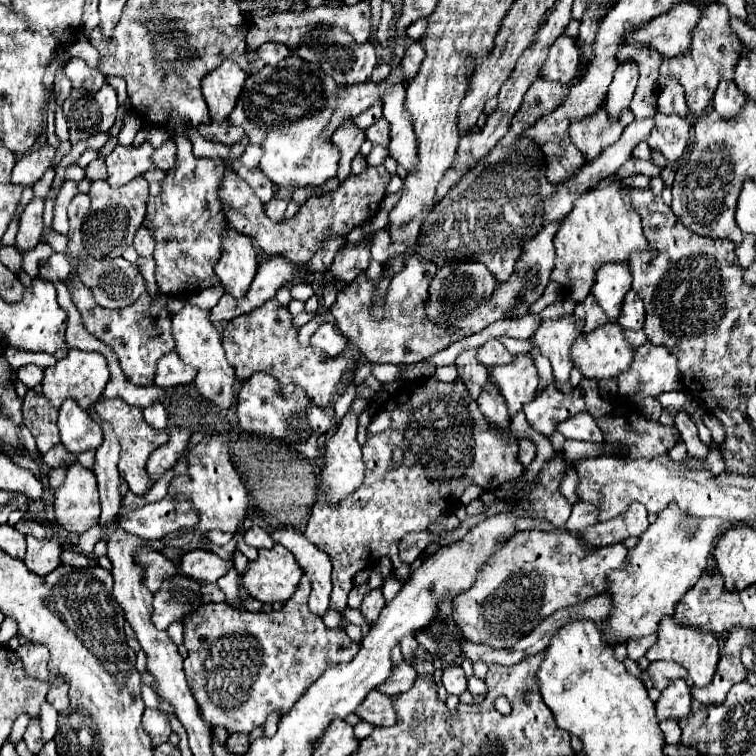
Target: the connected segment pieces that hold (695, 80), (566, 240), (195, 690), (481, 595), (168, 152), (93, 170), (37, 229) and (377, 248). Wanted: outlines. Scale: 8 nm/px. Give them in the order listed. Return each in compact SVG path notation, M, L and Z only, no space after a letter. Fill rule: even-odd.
M712 1L708 5L700 5L700 9L702 9L702 17L698 19L698 25L694 27L690 53L686 53L686 57L662 57L660 77L658 77L660 87L666 85L668 79L676 79L684 87L686 103L688 103L688 107L690 107L690 111L694 115L700 115L702 111L706 111L706 107L712 101L714 89L718 87L720 81L733 80L734 69L736 68L738 57L742 53L740 39L730 29L728 9L722 3L716 3L716 1ZM704 25L714 25L716 29L704 29Z
M606 177L594 189L586 191L574 201L574 209L562 221L554 235L556 259L550 279L564 285L570 295L580 303L594 283L596 269L604 263L628 263L634 251L646 251L646 237L642 233L638 211L626 197L626 185L620 179Z
M304 575L302 581L298 583L298 589L294 591L294 597L290 597L290 601L284 603L284 607L280 611L272 611L272 613L242 613L238 611L236 607L228 605L228 603L206 603L206 605L200 605L190 617L186 617L182 621L184 625L184 645L188 649L188 657L184 659L184 673L186 673L186 681L188 681L188 687L194 695L194 699L198 701L200 705L200 711L202 711L202 717L212 723L212 725L222 725L228 733L250 733L254 727L260 727L264 725L266 717L274 711L278 711L280 715L288 713L294 703L298 701L298 697L302 697L302 693L306 693L306 689L330 667L330 665L340 665L340 663L348 663L350 659L356 657L358 653L358 643L352 641L344 631L330 631L324 621L310 613L308 609L308 595L310 595L310 579Z
M522 531L516 533L486 565L482 565L482 573L478 573L474 585L466 589L466 593L460 593L454 599L454 623L458 625L462 637L466 637L472 643L482 643L492 649L510 649L518 637L524 637L538 625L538 621L544 621L552 613L564 607L572 607L582 603L586 597L594 597L594 593L602 593L606 585L606 573L610 569L622 569L626 563L626 547L622 543L602 547L602 549L584 549L580 539L574 539L572 535L554 535L554 533L542 533L542 531Z
M168 139L162 147L154 149L154 157L152 157L156 169L162 169L162 171L168 171L174 167L176 163L176 145L172 139Z
M98 157L86 167L86 179L90 181L106 180L108 177L105 158Z
M32 199L26 205L26 209L20 217L20 229L18 229L18 235L16 235L16 247L20 251L30 251L40 243L42 229L44 229L42 209L44 209L42 199Z
M380 229L380 231L376 233L376 237L374 237L374 243L372 243L370 251L372 251L372 259L374 259L374 261L386 263L386 257L390 257L390 255L394 255L394 253L404 253L406 247L390 241L388 229Z

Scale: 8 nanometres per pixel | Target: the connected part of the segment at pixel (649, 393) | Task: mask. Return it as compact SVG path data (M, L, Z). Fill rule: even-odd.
M652 343L634 349L634 365L618 375L620 393L640 403L646 397L658 397L664 391L680 391L682 379L676 367L676 357L666 347Z

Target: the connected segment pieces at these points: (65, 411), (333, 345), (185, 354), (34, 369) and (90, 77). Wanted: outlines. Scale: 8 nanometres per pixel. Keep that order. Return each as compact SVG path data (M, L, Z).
M66 399L60 407L58 429L62 437L62 445L70 453L84 453L90 449L98 449L102 445L102 427L94 423L88 411L80 409L76 401Z
M324 323L318 327L318 331L312 335L310 345L322 349L326 357L336 357L344 347L346 347L346 337L330 323Z
M186 303L184 309L172 319L174 341L176 341L176 351L180 353L182 361L198 371L198 375L194 379L194 385L200 391L200 395L204 399L212 401L222 411L226 411L234 403L236 373L234 373L234 367L226 361L224 349L222 349L222 343L220 343L220 333L216 331L216 327L212 325L212 321L208 317L210 315L208 315L206 309L200 309L196 305Z
M24 365L18 369L18 379L28 387L32 389L34 385L38 385L42 381L42 373L44 369L38 367L38 365Z
M70 59L64 67L66 77L72 81L74 89L85 89L88 92L96 92L104 85L104 75L98 71L92 71L82 59Z

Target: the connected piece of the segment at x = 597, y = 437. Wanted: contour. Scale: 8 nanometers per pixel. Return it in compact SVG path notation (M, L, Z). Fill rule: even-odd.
M578 413L576 417L566 419L564 423L558 425L558 431L562 431L562 435L566 439L580 439L580 441L590 441L590 443L602 443L602 431L598 429L594 417L590 417L590 413Z

